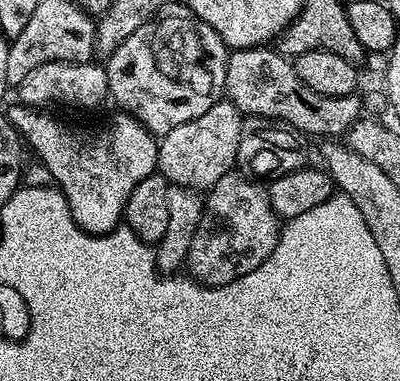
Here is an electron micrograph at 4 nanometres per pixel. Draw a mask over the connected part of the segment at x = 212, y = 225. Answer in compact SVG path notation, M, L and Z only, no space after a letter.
M230 173L208 189L187 260L188 274L197 282L207 287L227 285L269 259L277 244L279 216L271 209L268 190L257 183L244 173Z

